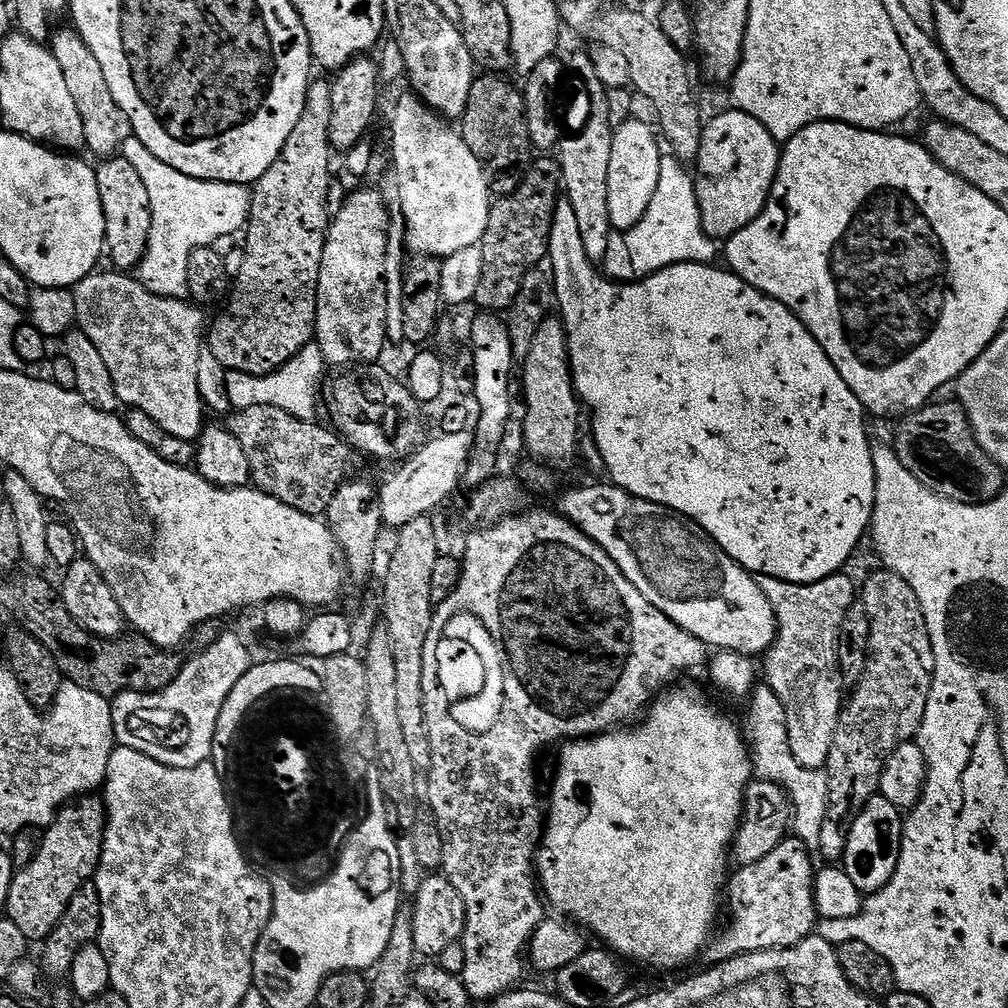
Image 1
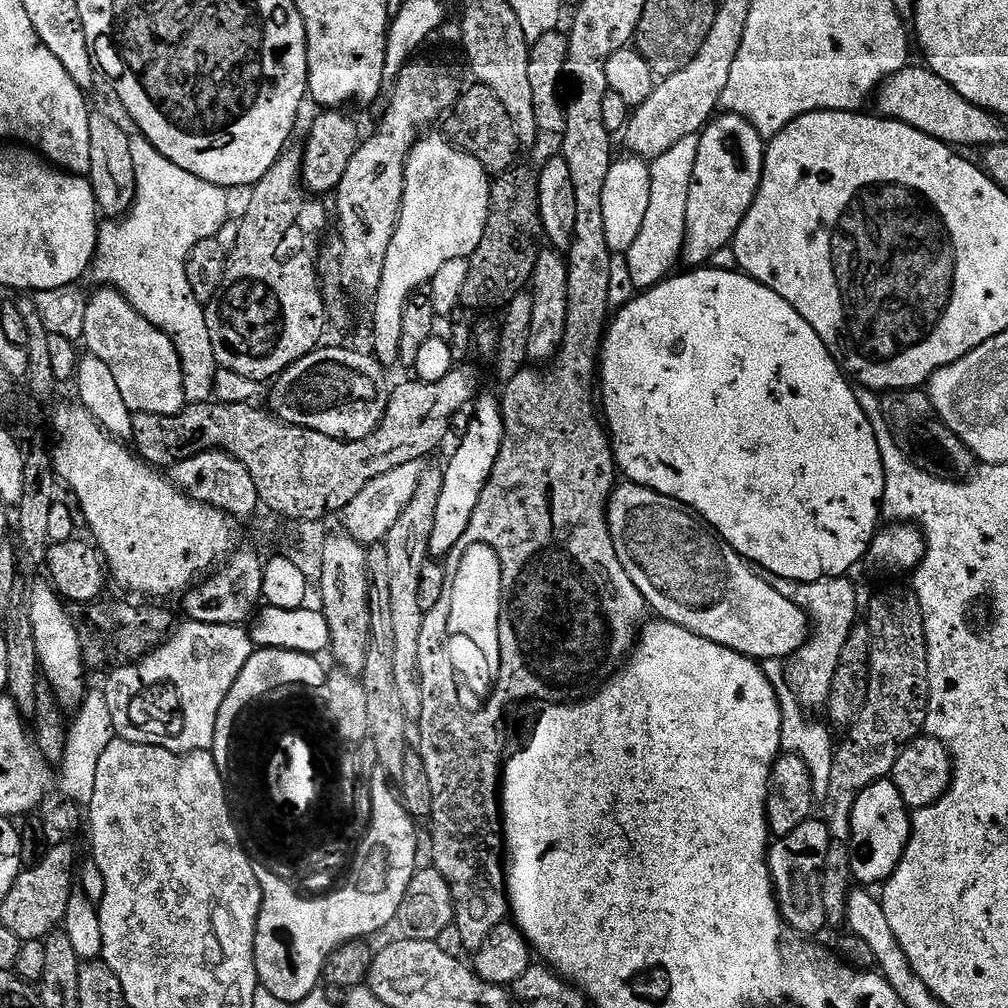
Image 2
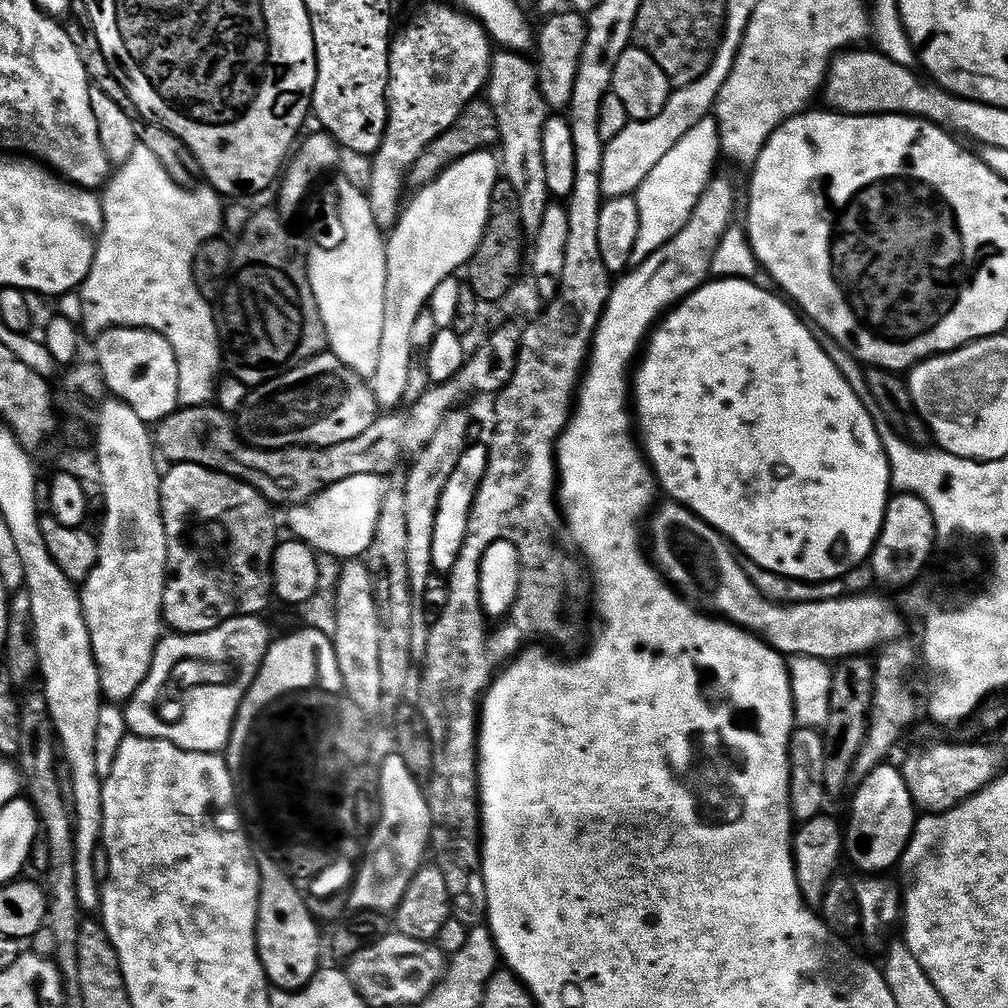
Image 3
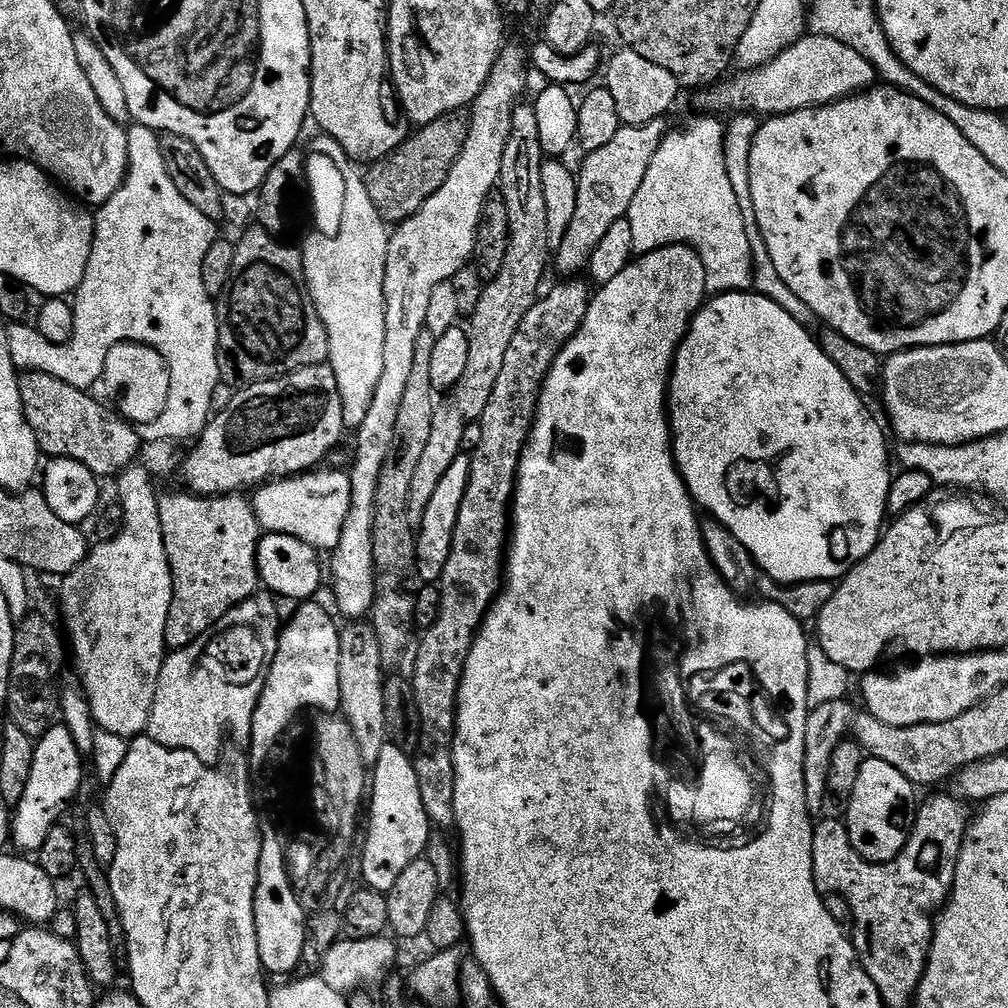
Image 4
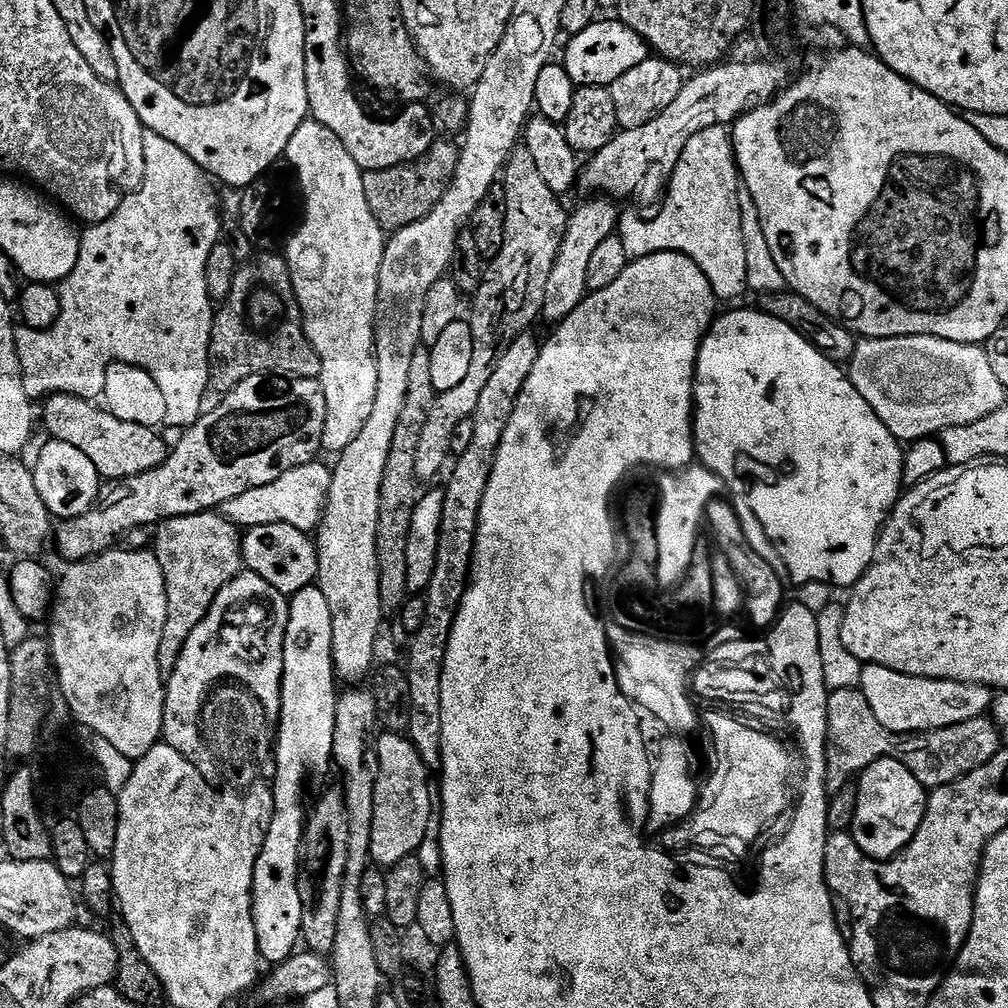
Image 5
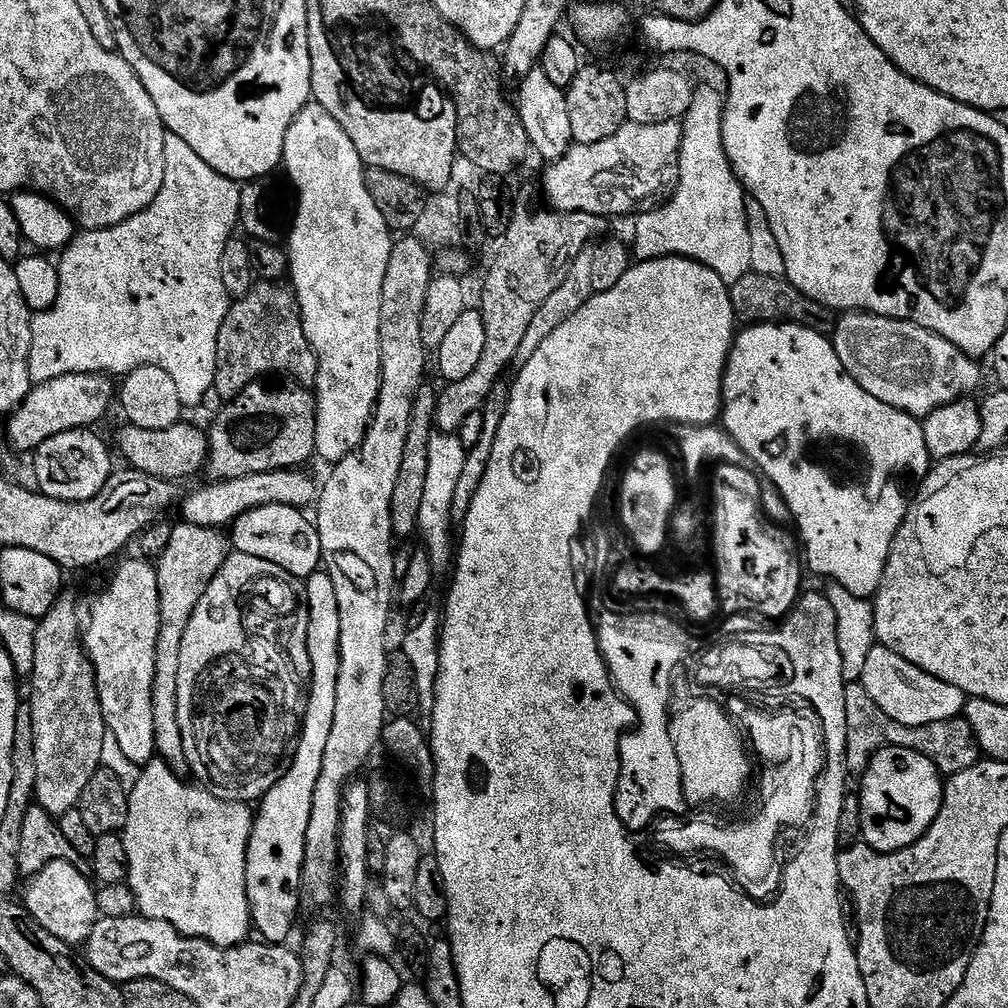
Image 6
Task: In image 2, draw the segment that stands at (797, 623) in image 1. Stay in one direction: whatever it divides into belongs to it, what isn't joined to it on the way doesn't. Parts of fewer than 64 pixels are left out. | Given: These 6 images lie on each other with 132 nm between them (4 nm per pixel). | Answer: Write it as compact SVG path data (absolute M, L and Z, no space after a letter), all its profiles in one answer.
M829 578L813 584L788 582L782 591L790 602L797 604L808 615L810 632L808 641L787 661L788 681L794 694L805 709L823 709L830 698L834 674L838 667L847 636L857 626L856 588L848 578Z

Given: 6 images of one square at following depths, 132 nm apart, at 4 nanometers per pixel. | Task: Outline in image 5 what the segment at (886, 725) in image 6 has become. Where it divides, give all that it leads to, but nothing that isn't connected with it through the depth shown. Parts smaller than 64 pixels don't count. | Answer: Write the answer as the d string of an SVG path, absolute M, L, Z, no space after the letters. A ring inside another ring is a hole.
M859 688L828 693L824 778L828 791L832 794L848 786L853 777L869 768L876 760L882 759L902 762L914 772L925 789L940 788L978 770L978 766L986 766L986 762L990 762L990 758L994 758L1001 747L999 728L991 719L983 716L970 722L958 722L958 726L939 728L937 732L925 733L921 738L919 733L886 730L878 718L874 718L874 710L870 710L870 702L866 702ZM920 749L928 753L925 760L920 760Z

